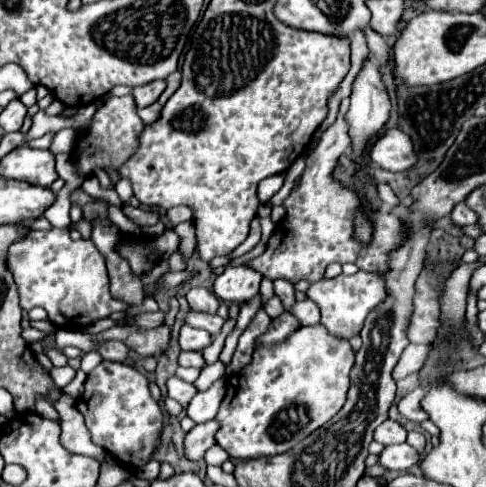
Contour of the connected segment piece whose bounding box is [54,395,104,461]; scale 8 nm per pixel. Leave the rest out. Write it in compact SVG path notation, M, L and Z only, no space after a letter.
M62 395L62 399L54 407L60 415L60 427L62 427L62 433L64 433L62 445L72 453L90 455L98 461L104 461L104 449L90 441L90 435L86 433L82 415L76 409L76 401L68 395Z

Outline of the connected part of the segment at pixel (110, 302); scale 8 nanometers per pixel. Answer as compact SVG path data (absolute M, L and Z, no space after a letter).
M68 229L30 231L30 235L10 247L8 265L20 295L20 307L30 311L42 307L58 329L82 331L98 319L106 319L116 311L130 309L128 303L110 295L110 279L104 255L92 241L72 241Z

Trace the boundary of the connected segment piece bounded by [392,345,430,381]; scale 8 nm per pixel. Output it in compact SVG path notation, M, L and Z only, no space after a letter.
M408 345L408 347L404 349L404 353L402 353L398 365L396 365L394 371L392 371L394 381L400 381L400 379L404 379L406 375L418 371L418 369L424 365L424 361L426 361L428 351L430 351L430 349L422 349L422 345Z

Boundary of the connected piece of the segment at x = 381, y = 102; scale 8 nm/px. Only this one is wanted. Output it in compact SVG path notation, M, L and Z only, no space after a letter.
M366 61L366 65L362 67L362 71L358 73L354 87L352 87L352 95L350 95L350 111L346 115L346 121L350 125L350 137L352 137L352 151L350 157L356 159L362 165L362 151L364 145L370 137L374 137L378 131L382 131L382 127L388 121L388 113L390 113L390 99L386 93L386 87L380 81L380 73L378 67L372 61Z

